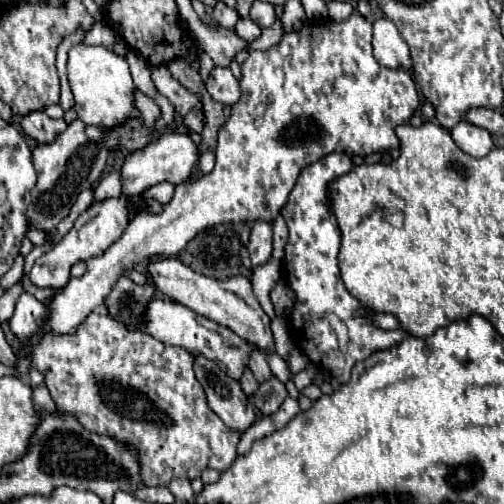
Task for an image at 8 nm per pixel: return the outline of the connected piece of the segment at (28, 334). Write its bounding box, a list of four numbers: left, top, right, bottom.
[9,292,50,340]

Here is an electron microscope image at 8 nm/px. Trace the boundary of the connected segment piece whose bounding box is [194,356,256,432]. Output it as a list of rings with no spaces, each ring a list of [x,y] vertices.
[[[196,356],[194,372],[208,396],[208,406],[224,420],[230,430],[244,432],[254,424],[254,404],[234,378],[226,376],[212,360],[204,356]]]

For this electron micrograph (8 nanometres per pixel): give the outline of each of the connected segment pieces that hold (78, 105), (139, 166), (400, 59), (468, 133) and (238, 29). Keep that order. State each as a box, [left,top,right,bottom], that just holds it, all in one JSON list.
[[68,44,138,128],[120,132,200,196],[374,18,412,68],[450,122,494,156],[234,18,260,42]]

